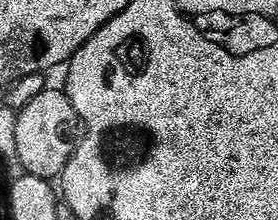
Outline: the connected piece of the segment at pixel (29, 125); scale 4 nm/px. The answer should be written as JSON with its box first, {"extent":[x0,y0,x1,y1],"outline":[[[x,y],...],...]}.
{"extent":[16,86,81,181],"outline":[[[48,86],[44,92],[37,94],[29,106],[18,109],[16,118],[16,146],[24,173],[42,180],[54,181],[62,177],[65,166],[75,153],[77,137],[81,132],[81,121],[73,102],[66,91]]]}

